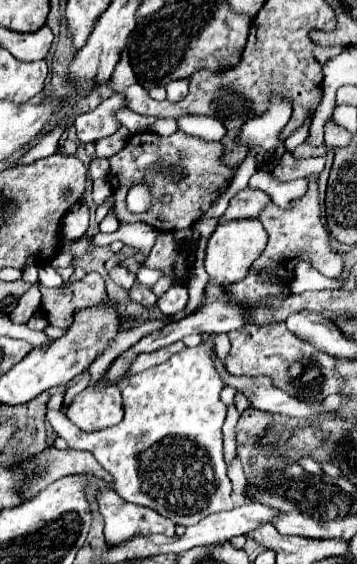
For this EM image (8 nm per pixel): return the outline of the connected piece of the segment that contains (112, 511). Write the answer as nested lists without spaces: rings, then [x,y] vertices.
[[[105,490],[97,494],[99,510],[105,518],[105,540],[109,546],[127,542],[139,534],[165,534],[175,536],[175,524],[155,510],[135,506],[123,500],[117,492]]]

